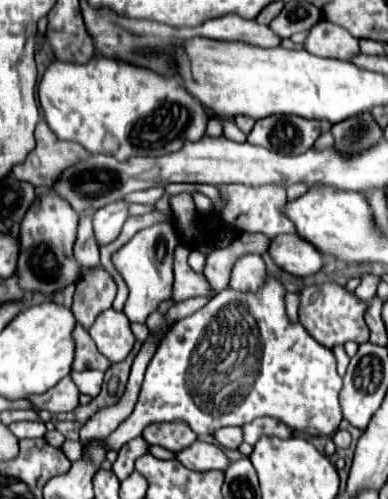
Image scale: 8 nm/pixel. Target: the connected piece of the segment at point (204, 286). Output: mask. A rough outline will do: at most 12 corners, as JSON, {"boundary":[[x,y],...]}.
{"boundary":[[181,241],[173,255],[173,301],[211,293],[205,275],[187,263]]}

